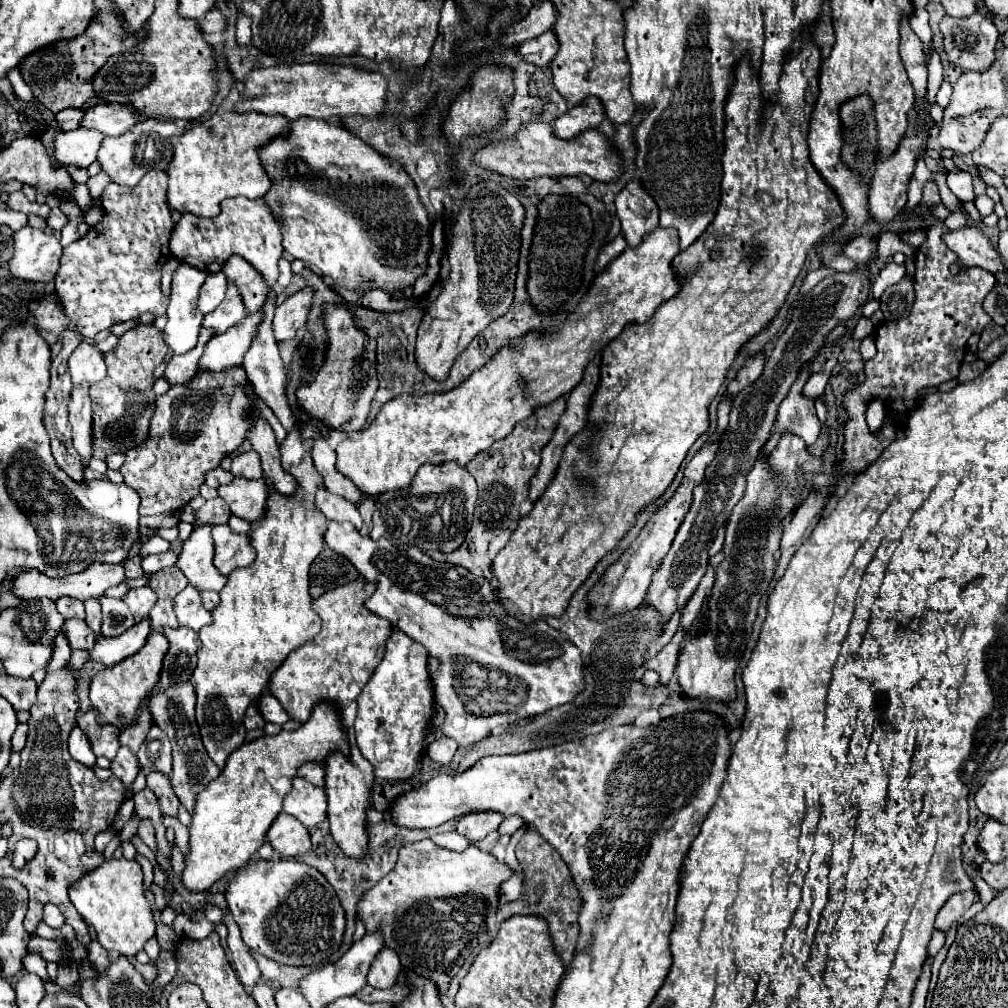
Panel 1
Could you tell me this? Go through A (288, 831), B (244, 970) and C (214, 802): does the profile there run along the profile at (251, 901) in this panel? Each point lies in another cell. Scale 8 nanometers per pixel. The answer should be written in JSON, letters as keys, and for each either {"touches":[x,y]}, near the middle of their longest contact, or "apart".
{"A":{"touches":[287,858]},"B":{"touches":[240,932]},"C":{"touches":[247,863]}}

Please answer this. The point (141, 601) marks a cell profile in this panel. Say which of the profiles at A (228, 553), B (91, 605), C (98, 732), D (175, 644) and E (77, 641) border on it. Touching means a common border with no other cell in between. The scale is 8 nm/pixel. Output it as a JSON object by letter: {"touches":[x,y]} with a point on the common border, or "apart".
{"A":"apart","B":"apart","C":"apart","D":"apart","E":"apart"}

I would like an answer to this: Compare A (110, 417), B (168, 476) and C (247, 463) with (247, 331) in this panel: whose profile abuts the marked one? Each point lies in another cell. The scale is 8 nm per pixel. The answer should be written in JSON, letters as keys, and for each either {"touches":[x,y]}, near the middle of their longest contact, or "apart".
{"A":"apart","B":{"touches":[221,369]},"C":"apart"}

